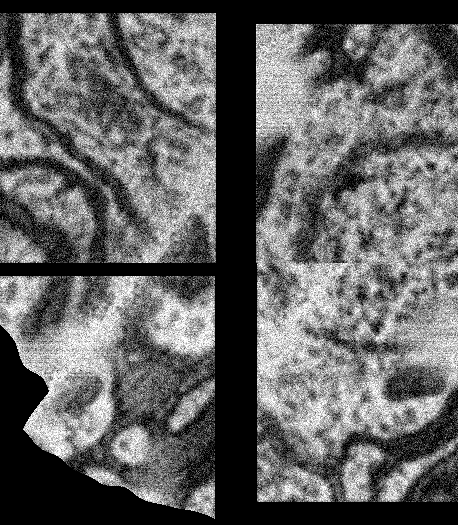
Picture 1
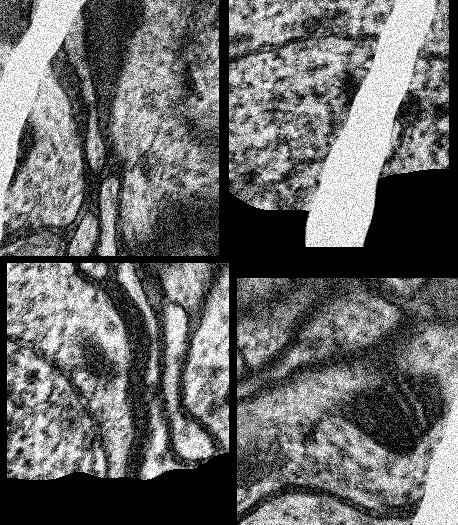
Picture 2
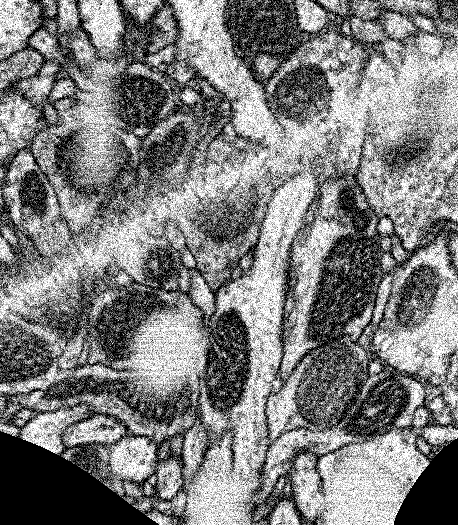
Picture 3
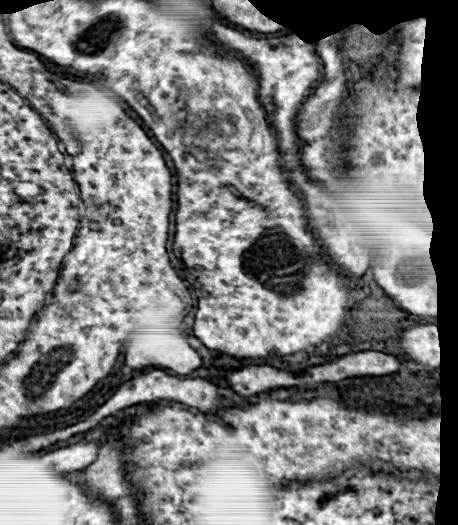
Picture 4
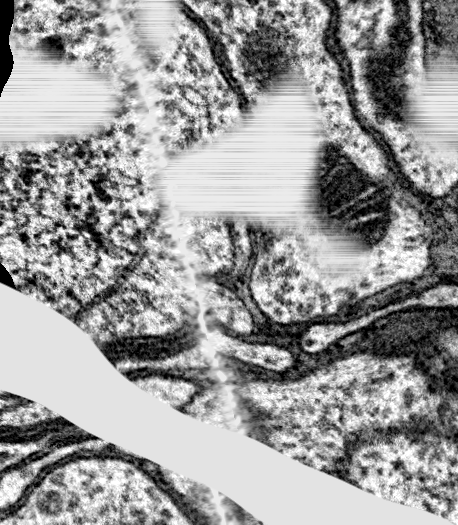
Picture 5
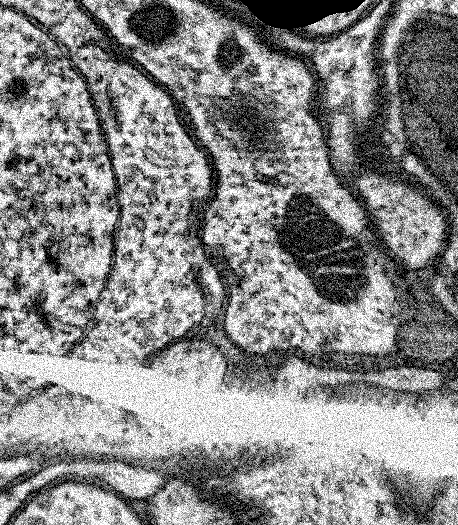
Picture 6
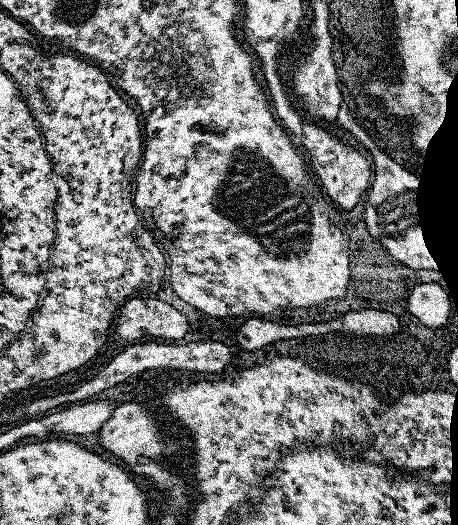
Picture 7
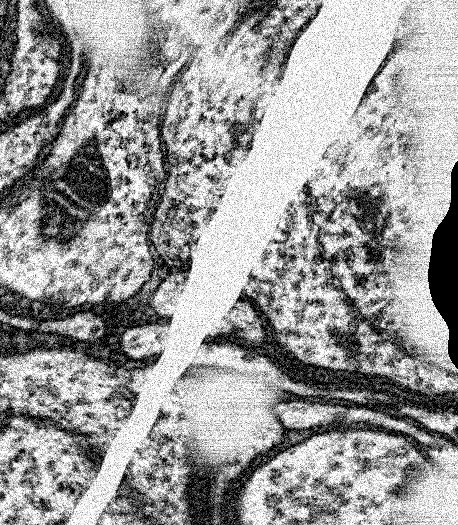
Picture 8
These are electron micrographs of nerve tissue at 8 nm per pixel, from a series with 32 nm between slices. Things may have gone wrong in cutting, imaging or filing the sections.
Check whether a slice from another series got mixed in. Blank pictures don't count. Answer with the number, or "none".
3

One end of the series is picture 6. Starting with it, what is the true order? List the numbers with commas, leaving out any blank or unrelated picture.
6, 5, 7, 8, 2, 1, 4

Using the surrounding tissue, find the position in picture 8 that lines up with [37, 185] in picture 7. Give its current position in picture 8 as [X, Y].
[327, 162]

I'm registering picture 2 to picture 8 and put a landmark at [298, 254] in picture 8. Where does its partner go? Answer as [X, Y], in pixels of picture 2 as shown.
[23, 316]

